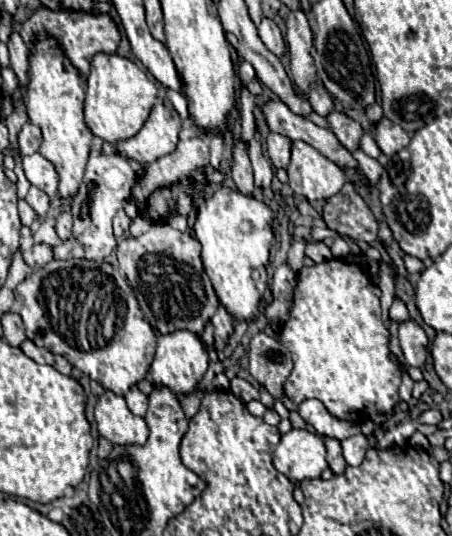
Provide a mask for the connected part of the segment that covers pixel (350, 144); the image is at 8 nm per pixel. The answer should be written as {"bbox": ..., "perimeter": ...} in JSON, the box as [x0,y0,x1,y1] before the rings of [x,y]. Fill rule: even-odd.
{"bbox":[328,110,364,152],"perimeter":[[[334,110],[328,116],[328,124],[330,124],[330,128],[334,130],[334,134],[338,136],[338,140],[342,142],[344,148],[348,148],[352,152],[352,150],[356,150],[360,146],[360,136],[364,134],[364,130],[356,120],[352,120],[346,114]]]}

